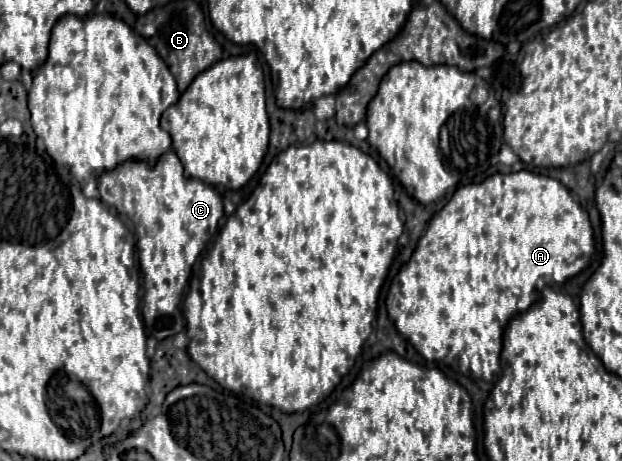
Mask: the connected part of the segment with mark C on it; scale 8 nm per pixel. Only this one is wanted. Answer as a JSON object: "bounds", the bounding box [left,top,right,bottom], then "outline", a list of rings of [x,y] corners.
{"bounds":[98,151,224,341],"outline":[[[174,151],[164,153],[160,161],[154,165],[148,165],[144,161],[126,161],[124,165],[118,165],[114,171],[104,173],[98,179],[98,189],[100,189],[100,201],[130,218],[138,235],[138,259],[144,271],[144,289],[146,289],[144,307],[142,307],[146,335],[154,337],[156,341],[164,341],[172,335],[178,335],[180,331],[186,329],[186,319],[180,305],[190,271],[198,261],[198,257],[202,255],[202,251],[212,241],[212,237],[218,233],[220,223],[224,219],[224,205],[220,195],[200,179],[186,179],[184,167]]]}

